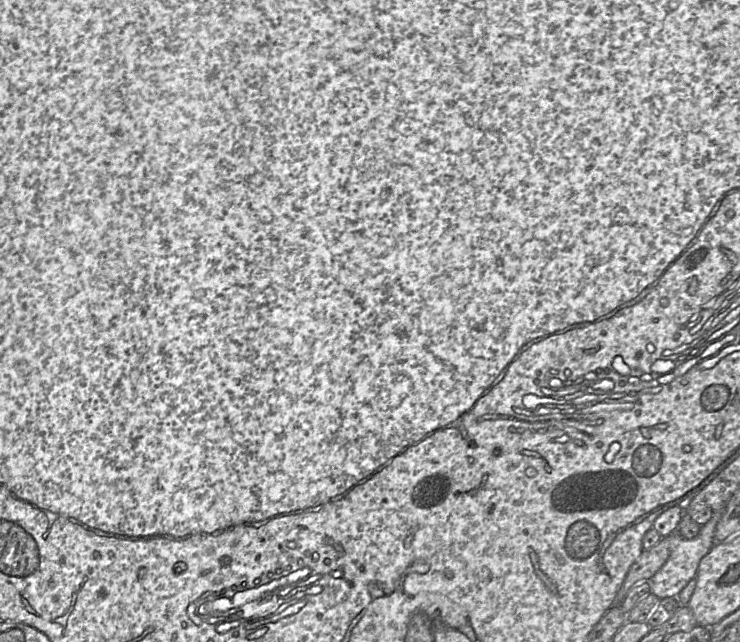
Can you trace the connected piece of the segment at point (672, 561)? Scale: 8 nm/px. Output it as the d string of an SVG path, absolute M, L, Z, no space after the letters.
M713 512L710 520L701 526L699 534L693 539L682 538L676 531L667 536L671 537L670 555L663 566L649 579L650 593L659 599L677 597L685 585L692 578L696 578L700 560L714 545L714 533L722 513L723 512Z

